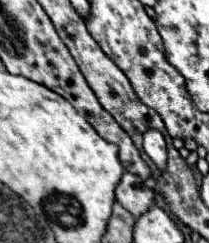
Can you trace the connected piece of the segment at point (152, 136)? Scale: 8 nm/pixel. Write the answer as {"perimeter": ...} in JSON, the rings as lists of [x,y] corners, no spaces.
{"perimeter":[[[148,130],[144,134],[144,152],[152,158],[152,162],[158,168],[164,168],[166,166],[166,142],[164,142],[162,132]]]}

